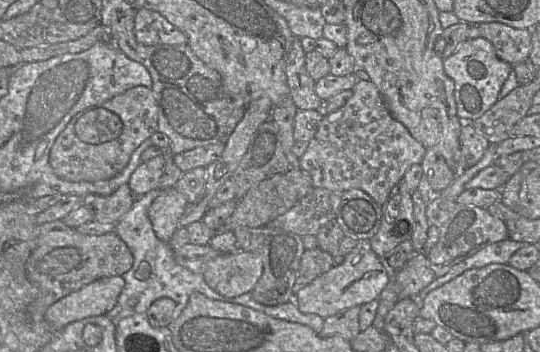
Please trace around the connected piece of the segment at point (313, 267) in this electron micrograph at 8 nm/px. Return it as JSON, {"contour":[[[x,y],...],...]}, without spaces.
{"contour":[[[319,248],[305,250],[301,258],[296,281],[292,287],[293,294],[296,294],[299,290],[334,266],[334,259],[330,253]]]}

